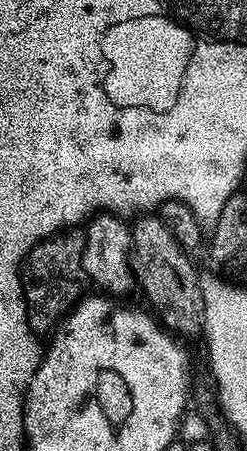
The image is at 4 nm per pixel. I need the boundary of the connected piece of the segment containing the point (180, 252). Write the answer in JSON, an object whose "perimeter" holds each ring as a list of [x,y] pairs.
{"perimeter":[[[142,215],[138,219],[138,222],[133,222],[130,231],[130,265],[134,268],[137,288],[146,292],[151,310],[162,309],[160,321],[167,330],[175,334],[194,333],[197,329],[199,332],[206,304],[199,270],[194,270],[194,265],[190,262],[191,254],[174,238],[173,229],[164,227],[157,215]]]}

